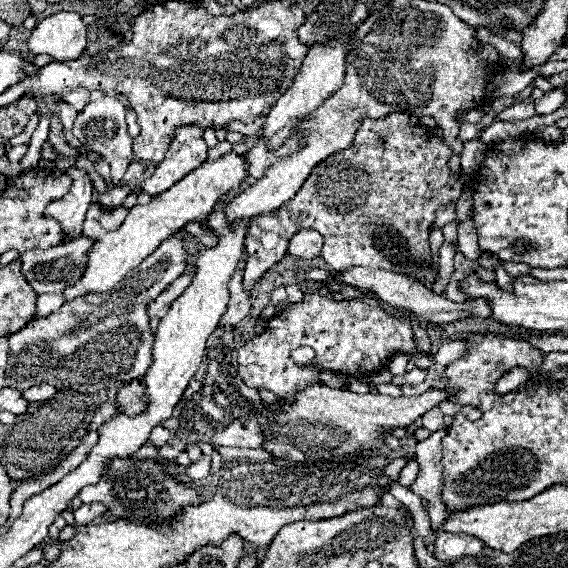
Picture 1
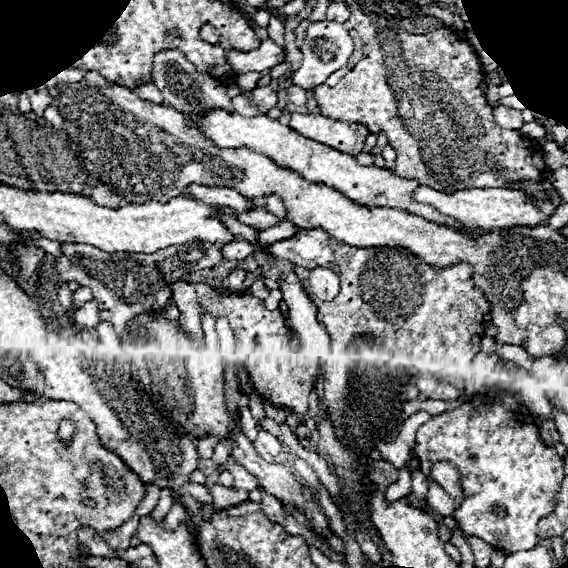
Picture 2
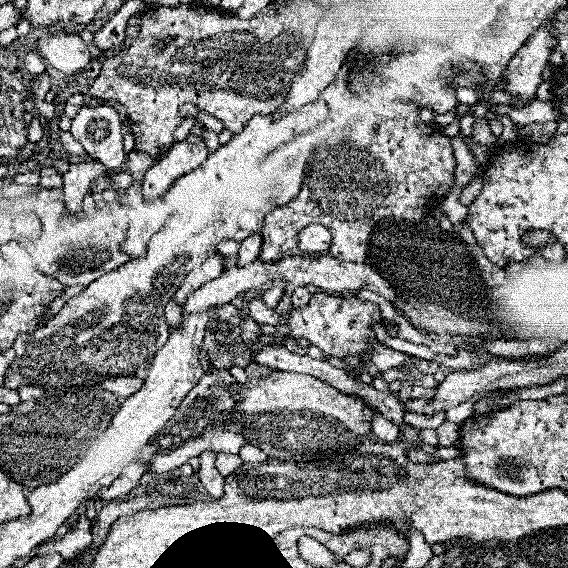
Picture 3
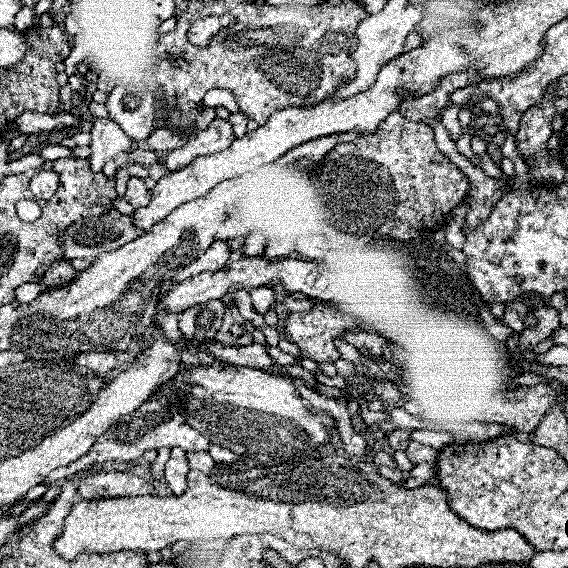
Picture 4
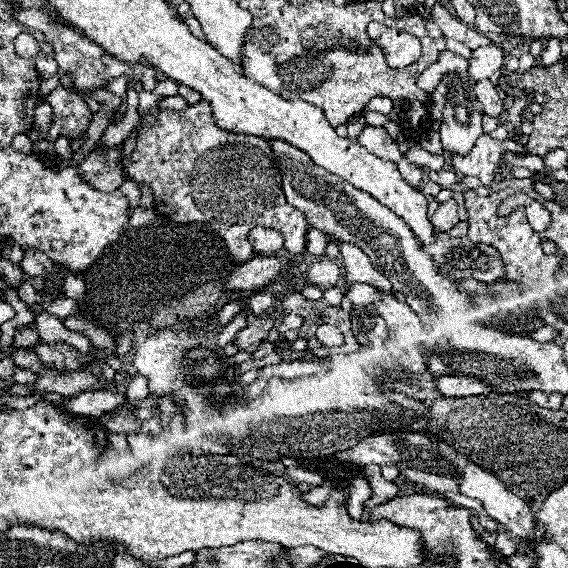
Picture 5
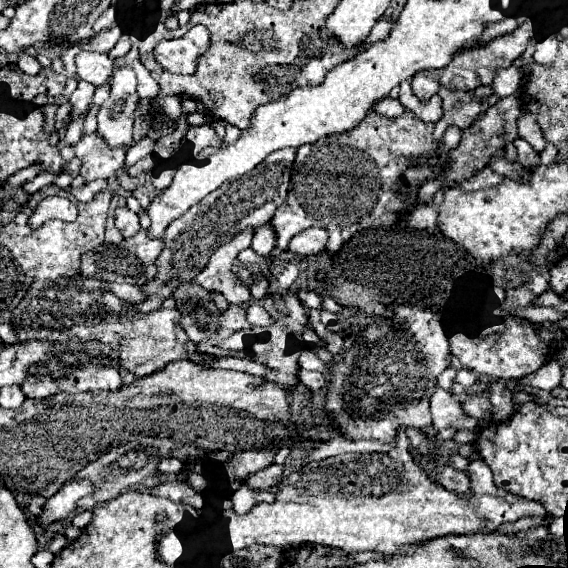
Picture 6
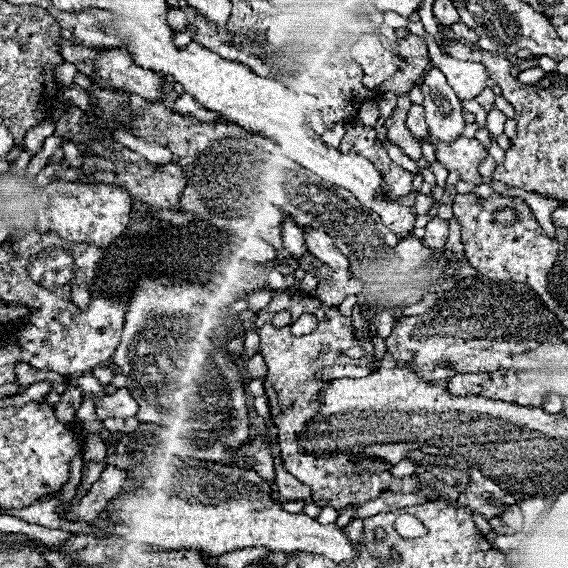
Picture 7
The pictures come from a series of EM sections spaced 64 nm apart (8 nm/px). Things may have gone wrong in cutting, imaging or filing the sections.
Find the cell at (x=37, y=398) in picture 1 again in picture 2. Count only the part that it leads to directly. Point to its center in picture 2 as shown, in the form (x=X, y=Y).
(x=51, y=116)

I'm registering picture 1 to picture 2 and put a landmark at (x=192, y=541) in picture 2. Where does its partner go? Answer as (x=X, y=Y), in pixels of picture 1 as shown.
(x=458, y=497)

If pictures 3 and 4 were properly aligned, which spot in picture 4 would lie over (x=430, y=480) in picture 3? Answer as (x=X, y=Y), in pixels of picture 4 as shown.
(x=394, y=501)

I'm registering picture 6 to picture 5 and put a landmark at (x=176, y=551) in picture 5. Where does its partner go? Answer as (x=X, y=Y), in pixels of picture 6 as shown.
(x=386, y=549)

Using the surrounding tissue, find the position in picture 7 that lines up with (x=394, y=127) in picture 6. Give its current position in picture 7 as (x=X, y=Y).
(x=176, y=120)

